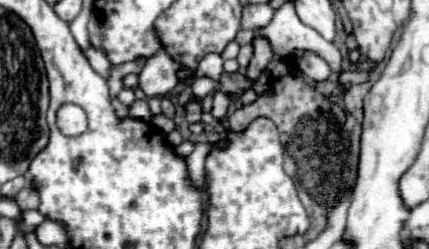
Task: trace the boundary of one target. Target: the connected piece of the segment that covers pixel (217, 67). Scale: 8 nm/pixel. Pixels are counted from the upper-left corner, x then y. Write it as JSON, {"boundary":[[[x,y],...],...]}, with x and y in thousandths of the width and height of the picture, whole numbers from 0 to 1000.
{"boundary":[[[508,213],[480,221],[480,229],[466,245],[466,261],[462,261],[462,277],[457,277],[452,301],[457,301],[457,309],[490,309],[490,317],[499,317],[503,333],[513,333],[513,309],[517,309],[517,229],[513,229]]]}

